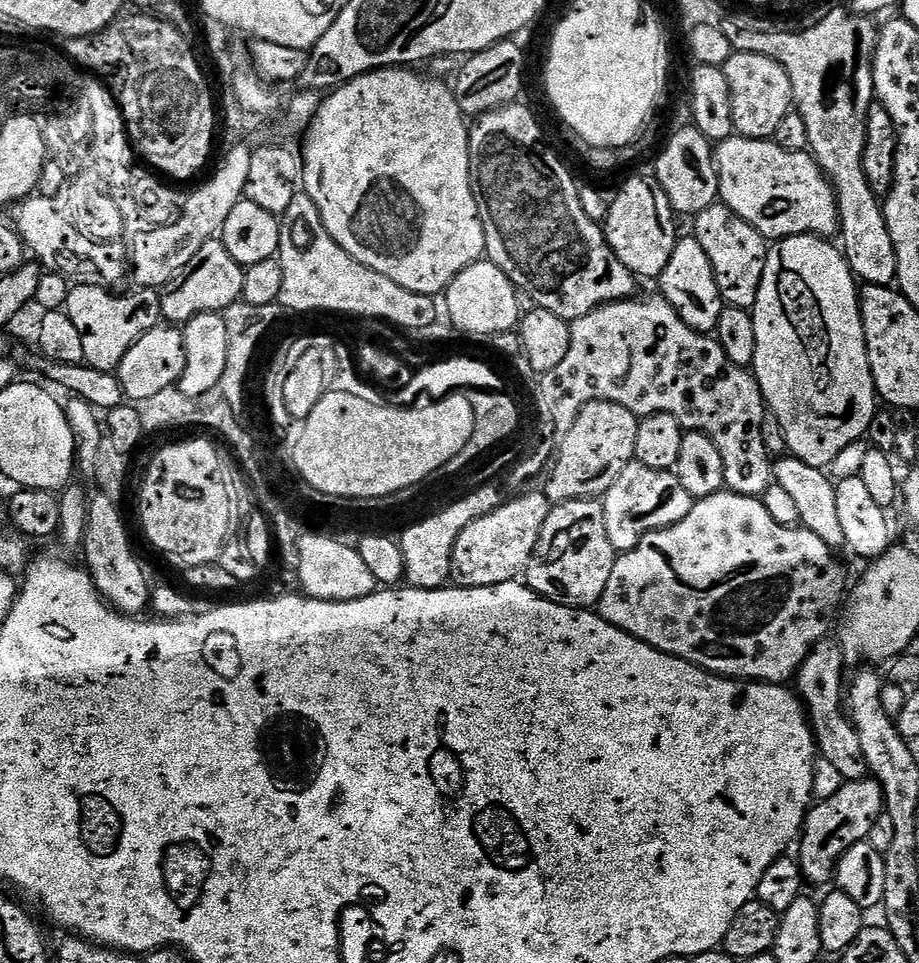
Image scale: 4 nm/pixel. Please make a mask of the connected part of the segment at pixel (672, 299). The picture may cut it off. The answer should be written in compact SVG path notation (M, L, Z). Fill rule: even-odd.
M688 234L688 237L677 239L676 249L672 257L666 262L666 270L659 276L659 295L673 308L690 326L694 332L712 334L716 331L716 323L720 317L720 311L726 307L720 299L720 291L714 278L714 270L710 266L710 258L706 258L706 252L702 250L700 243L696 241L695 235Z

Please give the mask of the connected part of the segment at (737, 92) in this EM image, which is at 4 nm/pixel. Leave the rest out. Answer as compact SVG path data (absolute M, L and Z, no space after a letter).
M733 51L726 65L726 75L732 88L733 129L751 140L769 139L775 133L778 122L786 118L794 104L786 70L765 56Z

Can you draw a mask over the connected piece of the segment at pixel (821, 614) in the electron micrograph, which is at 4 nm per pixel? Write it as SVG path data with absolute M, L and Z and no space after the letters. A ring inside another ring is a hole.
M721 490L693 503L690 514L669 528L646 534L634 546L634 550L617 555L614 566L610 570L610 582L606 582L606 590L602 590L602 598L598 605L599 615L604 617L615 628L621 628L634 638L646 642L659 652L669 652L680 660L696 664L706 672L714 672L717 676L727 676L734 680L747 680L762 684L787 685L797 675L800 664L811 653L821 640L829 635L828 615L839 609L845 595L844 568L836 561L833 545L822 542L810 530L802 526L789 526L774 522L766 511L763 499L755 496L743 496L737 492Z

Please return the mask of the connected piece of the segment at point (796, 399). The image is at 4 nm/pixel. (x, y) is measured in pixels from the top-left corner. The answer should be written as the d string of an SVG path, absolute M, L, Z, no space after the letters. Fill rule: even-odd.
M787 236L785 240L775 241L768 249L768 257L764 263L764 273L762 274L756 305L750 311L752 321L754 322L754 342L756 343L750 371L756 378L756 384L760 387L760 393L764 395L765 405L770 409L771 415L776 417L780 424L780 429L784 432L784 442L787 451L795 459L801 460L803 464L827 469L830 464L828 436L852 438L857 434L864 434L870 426L872 418L878 412L878 407L876 407L876 404L878 405L878 397L870 383L868 355L864 349L864 327L860 318L857 277L853 276L850 266L844 260L843 251L835 243L819 236Z

